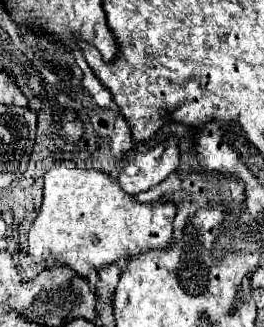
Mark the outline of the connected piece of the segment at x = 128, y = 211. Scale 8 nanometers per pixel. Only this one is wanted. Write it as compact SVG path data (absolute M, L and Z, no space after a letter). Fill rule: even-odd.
M56 161L54 167L44 175L44 199L38 217L34 219L28 233L28 255L34 261L56 259L72 267L78 275L88 277L90 271L98 271L104 263L116 263L126 259L130 253L164 247L172 239L172 221L176 205L160 197L152 203L140 203L134 195L122 191L118 179L98 169L82 169L70 161Z

